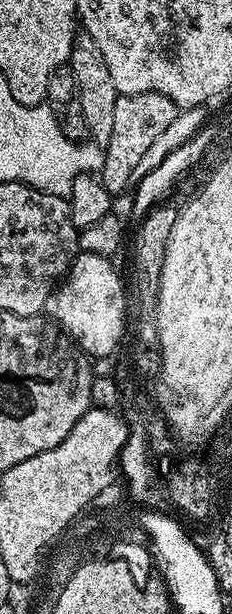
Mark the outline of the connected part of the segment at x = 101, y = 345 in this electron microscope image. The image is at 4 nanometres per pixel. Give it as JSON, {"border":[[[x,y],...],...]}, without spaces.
{"border":[[[79,253],[74,257],[74,264],[66,272],[65,279],[58,284],[53,295],[46,303],[49,318],[57,323],[79,349],[91,357],[113,356],[117,348],[121,348],[124,329],[124,291],[126,287],[111,260],[96,253]]]}

